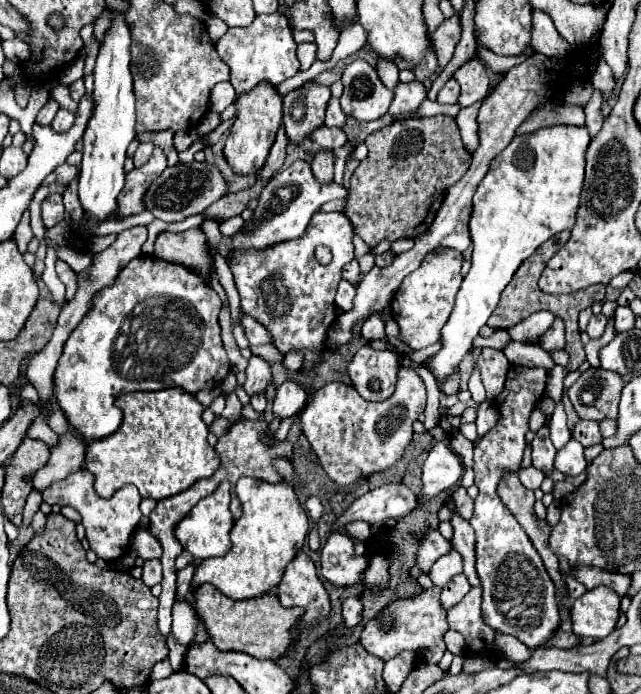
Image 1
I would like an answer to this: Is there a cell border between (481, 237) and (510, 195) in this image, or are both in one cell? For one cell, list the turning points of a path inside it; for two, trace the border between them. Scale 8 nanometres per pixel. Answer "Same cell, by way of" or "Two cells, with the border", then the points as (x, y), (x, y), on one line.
Same cell, by way of (499, 219)

